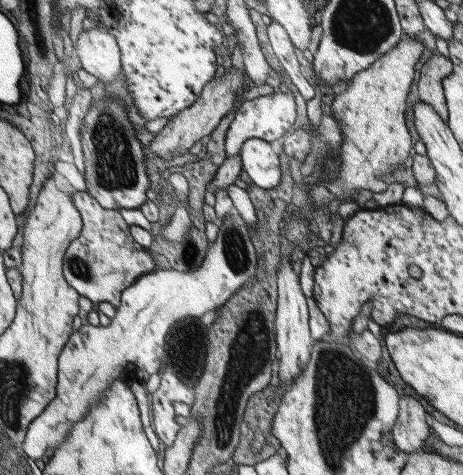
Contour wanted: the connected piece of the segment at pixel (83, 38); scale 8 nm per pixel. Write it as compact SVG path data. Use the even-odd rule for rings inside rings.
M101 28L83 31L77 40L83 67L101 82L113 83L124 73L122 48L117 37Z

